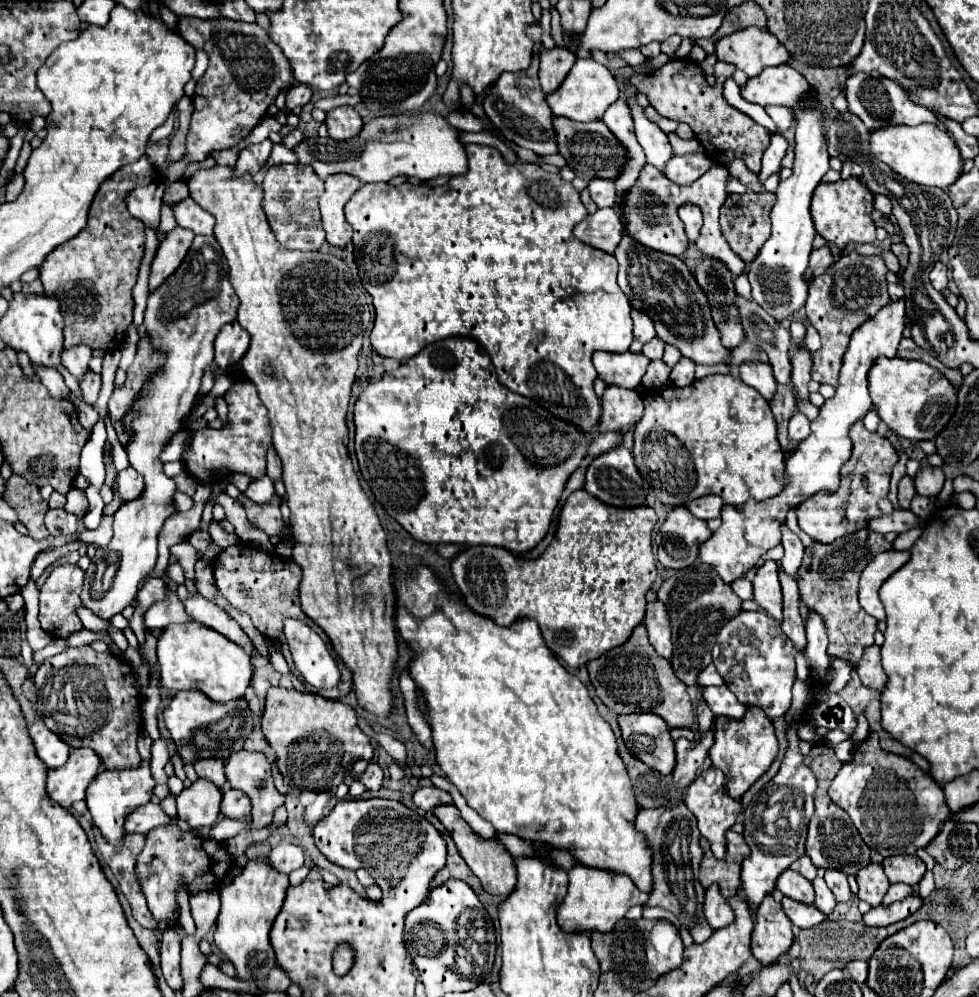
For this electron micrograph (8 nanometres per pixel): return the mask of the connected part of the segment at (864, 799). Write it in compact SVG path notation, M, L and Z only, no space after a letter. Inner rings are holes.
M875 731L855 745L853 759L845 763L833 779L829 797L849 813L863 841L883 857L915 853L919 847L925 847L939 833L939 825L951 815L943 789L935 779L921 771L911 759L883 751Z

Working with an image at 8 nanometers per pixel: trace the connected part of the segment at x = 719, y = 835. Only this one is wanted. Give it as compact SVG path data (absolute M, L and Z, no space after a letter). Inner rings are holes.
M709 767L709 769L703 769L701 775L689 785L687 789L687 797L685 797L685 803L687 807L693 811L693 815L697 817L697 823L699 823L699 831L701 835L711 843L711 851L715 857L723 859L725 857L725 831L737 823L737 817L741 815L741 803L731 799L727 793L725 793L725 775L715 769L715 767Z

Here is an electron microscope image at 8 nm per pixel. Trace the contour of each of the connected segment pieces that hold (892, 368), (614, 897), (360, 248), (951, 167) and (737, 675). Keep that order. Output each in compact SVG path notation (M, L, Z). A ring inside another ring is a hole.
M879 357L871 367L867 381L869 395L879 419L885 421L887 427L893 429L899 437L909 441L933 439L947 425L957 405L955 387L947 381L945 375L923 361Z
M577 863L569 871L567 897L563 899L563 905L559 907L557 919L565 931L597 929L605 933L605 931L611 931L621 917L625 917L629 907L645 905L647 899L649 899L649 893L643 893L641 889L637 889L635 883L627 875L611 873L605 869L591 869L591 867L583 867L581 863Z
M469 143L465 145L465 153L469 161L467 173L451 177L445 185L431 187L431 185L403 183L395 187L391 183L365 183L361 185L361 189L355 191L355 195L345 205L345 217L353 227L353 245L355 245L355 261L359 267L359 277L365 289L371 293L373 305L375 305L375 323L369 335L371 345L383 357L407 359L419 353L427 343L433 343L445 337L471 337L485 347L487 355L495 365L501 385L537 401L541 407L549 409L553 415L565 421L573 421L583 431L589 431L599 421L599 415L601 415L601 409L599 409L601 405L593 391L593 381L597 379L597 373L591 363L591 353L597 349L623 353L629 349L633 341L633 333L631 333L633 321L629 315L631 305L615 281L617 277L615 257L585 245L573 235L573 227L587 217L587 211L579 199L579 191L561 175L547 173L541 165L525 163L521 159L517 159L515 163L507 163L501 151L497 151L495 147Z
M923 123L915 127L889 125L889 129L873 129L869 153L875 159L887 163L903 179L925 187L947 189L961 171L961 155L957 145L945 131L941 131L933 123Z
M741 611L719 631L717 643L713 647L713 665L719 675L725 679L725 685L737 695L743 705L759 705L769 719L783 717L791 707L791 687L795 681L795 645L787 641L787 635L781 631L779 621L769 617L763 611Z

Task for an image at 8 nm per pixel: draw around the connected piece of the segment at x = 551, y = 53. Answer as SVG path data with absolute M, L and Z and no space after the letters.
M553 47L553 49L541 49L539 53L539 81L541 89L545 93L555 91L563 79L567 77L569 69L575 63L575 53L569 47Z

